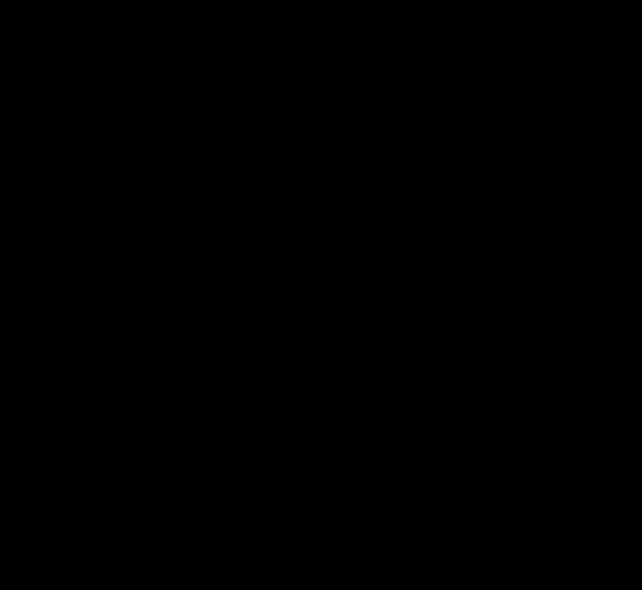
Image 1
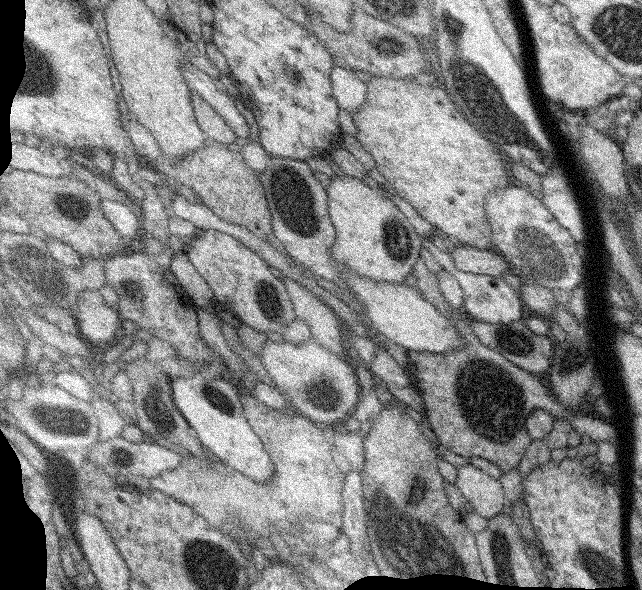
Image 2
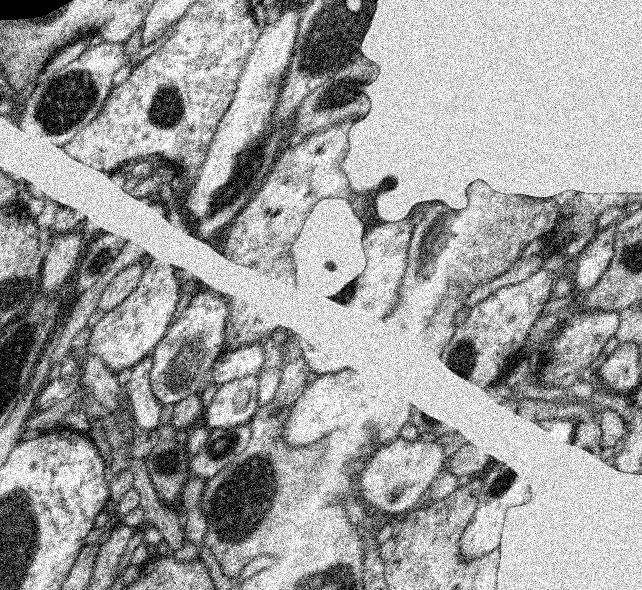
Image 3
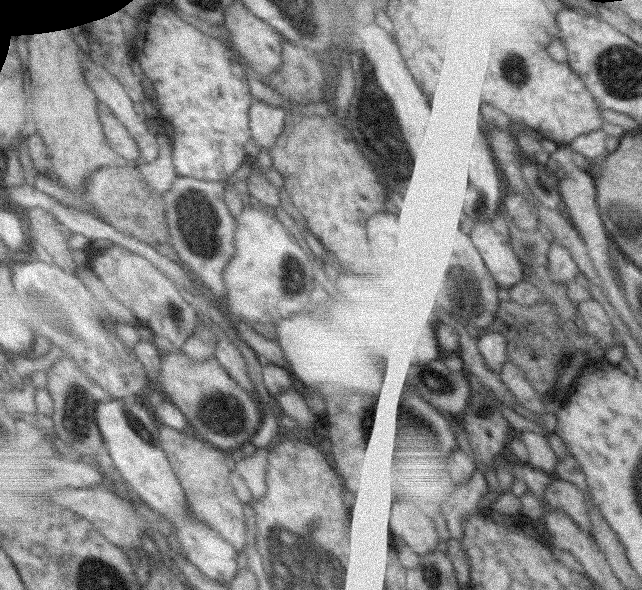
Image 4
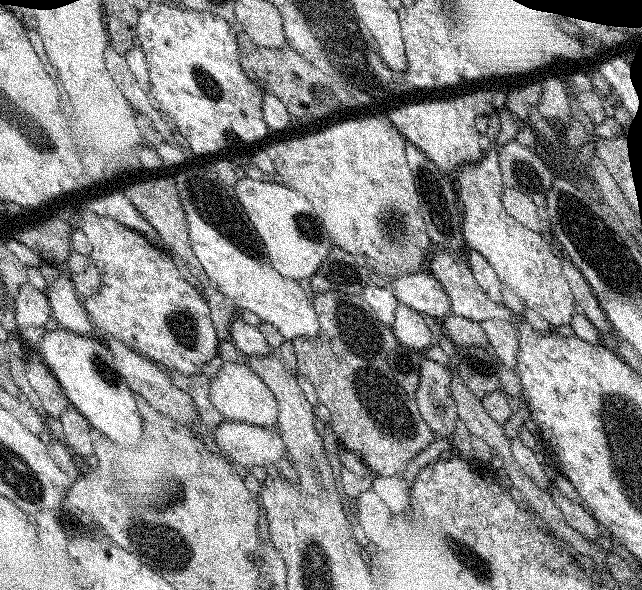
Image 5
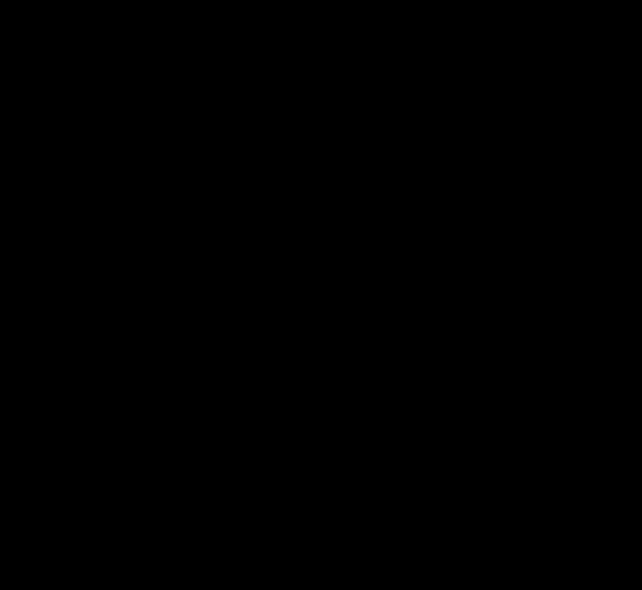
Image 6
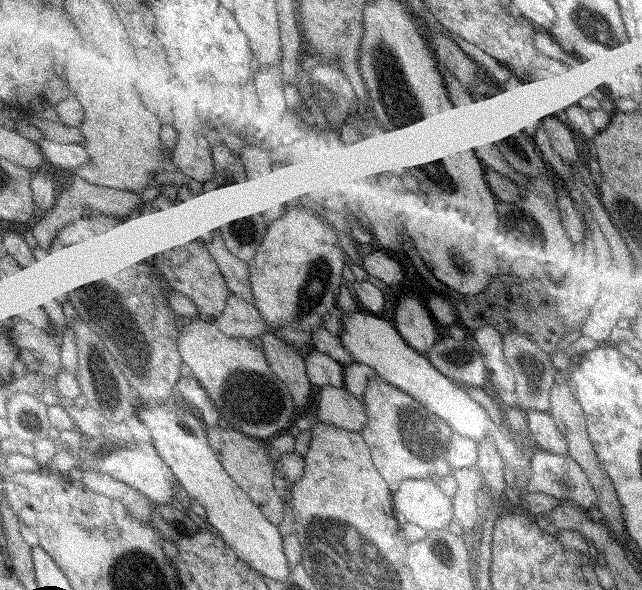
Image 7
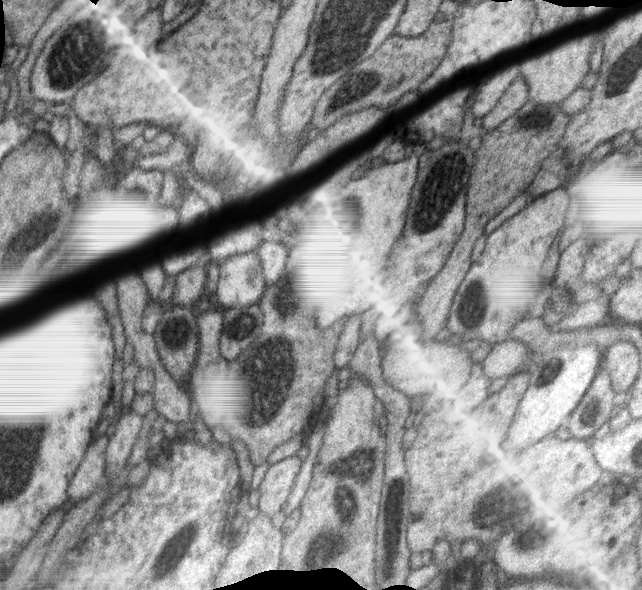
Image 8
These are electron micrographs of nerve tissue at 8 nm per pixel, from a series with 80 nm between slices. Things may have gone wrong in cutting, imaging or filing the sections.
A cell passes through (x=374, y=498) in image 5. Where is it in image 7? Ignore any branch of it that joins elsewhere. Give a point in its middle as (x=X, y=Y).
(x=423, y=501)

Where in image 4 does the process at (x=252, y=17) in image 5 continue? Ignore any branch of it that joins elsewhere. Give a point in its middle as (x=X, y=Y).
(x=261, y=46)

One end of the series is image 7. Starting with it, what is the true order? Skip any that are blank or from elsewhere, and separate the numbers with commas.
7, 4, 2, 3, 8, 5

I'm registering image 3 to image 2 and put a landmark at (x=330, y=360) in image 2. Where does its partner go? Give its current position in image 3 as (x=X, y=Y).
(x=383, y=458)

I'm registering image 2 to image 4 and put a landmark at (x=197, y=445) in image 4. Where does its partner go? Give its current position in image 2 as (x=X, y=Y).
(x=295, y=423)

